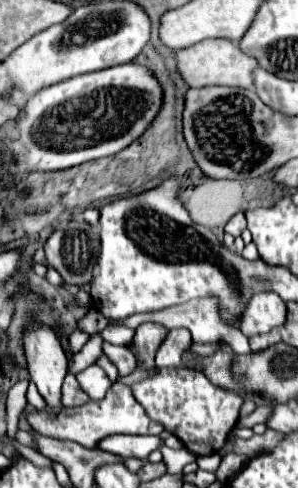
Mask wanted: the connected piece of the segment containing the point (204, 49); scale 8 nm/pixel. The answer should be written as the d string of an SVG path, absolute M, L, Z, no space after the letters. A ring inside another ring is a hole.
M205 39L197 45L177 51L177 67L189 87L207 87L207 85L229 85L253 89L253 73L259 63L241 51L241 47L229 39Z

